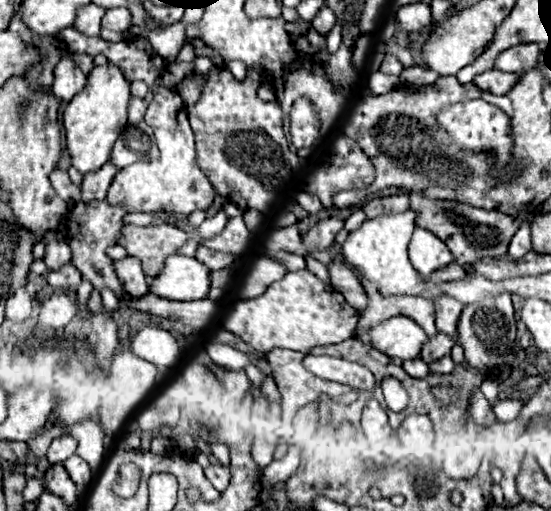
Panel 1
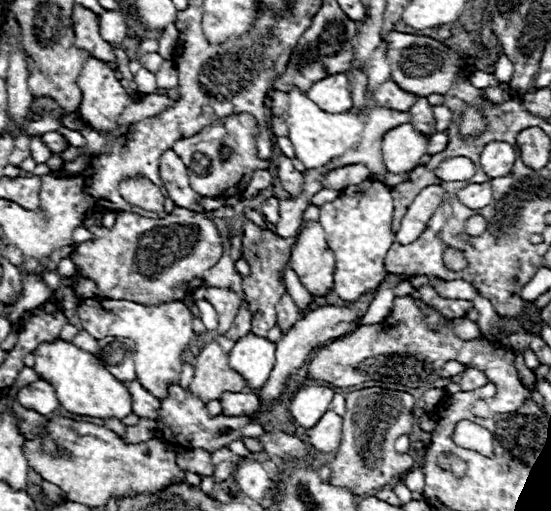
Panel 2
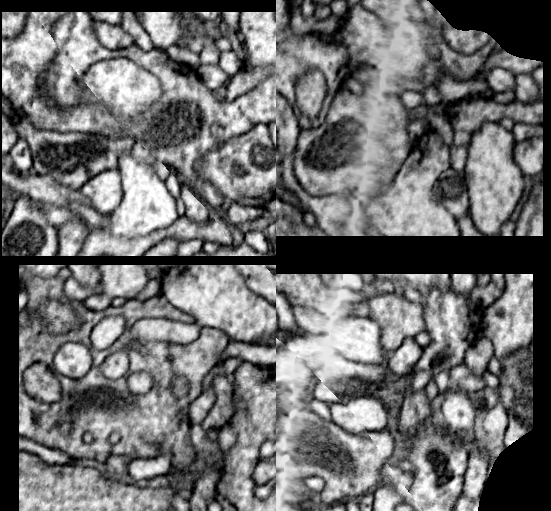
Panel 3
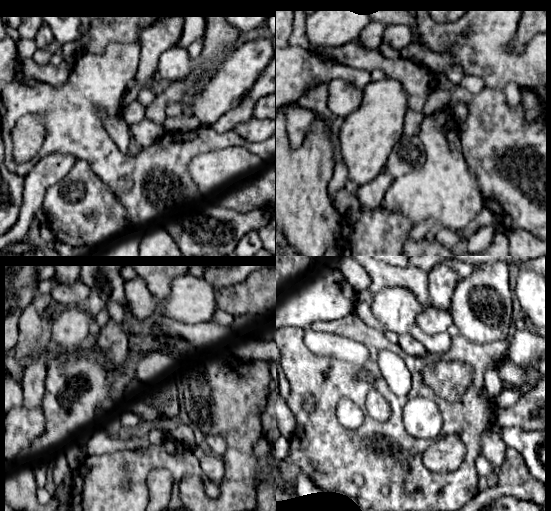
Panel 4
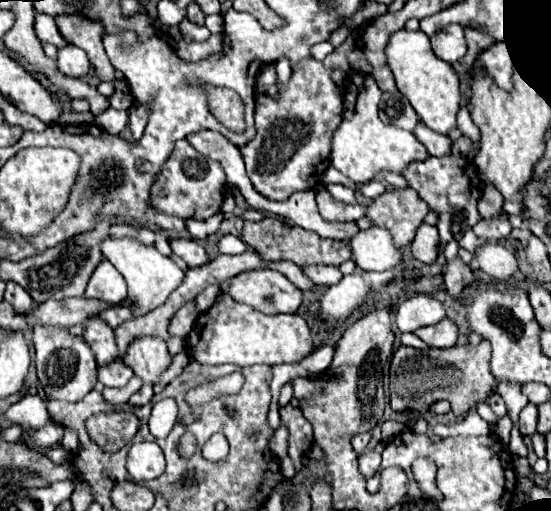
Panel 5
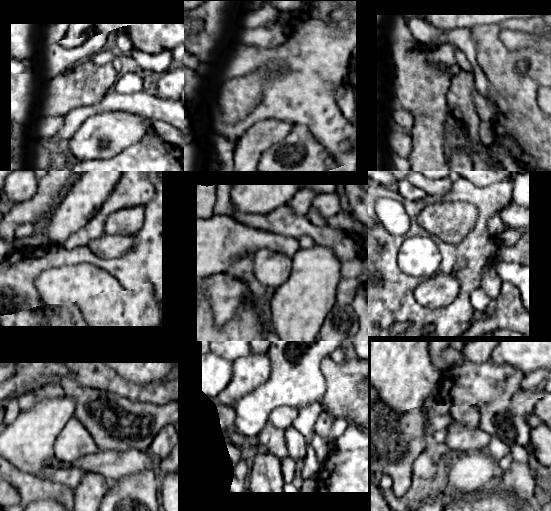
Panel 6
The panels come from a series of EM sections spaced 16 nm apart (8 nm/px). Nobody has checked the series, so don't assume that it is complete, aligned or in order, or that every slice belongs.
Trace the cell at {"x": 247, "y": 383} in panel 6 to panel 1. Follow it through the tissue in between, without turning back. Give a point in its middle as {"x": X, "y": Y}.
{"x": 27, "y": 412}

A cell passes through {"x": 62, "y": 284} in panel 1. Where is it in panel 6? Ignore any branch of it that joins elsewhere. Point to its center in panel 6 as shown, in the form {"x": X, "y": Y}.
{"x": 462, "y": 439}

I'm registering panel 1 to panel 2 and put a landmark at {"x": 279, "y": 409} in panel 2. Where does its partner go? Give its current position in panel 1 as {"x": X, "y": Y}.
{"x": 141, "y": 318}

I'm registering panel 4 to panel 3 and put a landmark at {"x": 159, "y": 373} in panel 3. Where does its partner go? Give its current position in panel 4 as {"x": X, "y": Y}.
{"x": 333, "y": 397}

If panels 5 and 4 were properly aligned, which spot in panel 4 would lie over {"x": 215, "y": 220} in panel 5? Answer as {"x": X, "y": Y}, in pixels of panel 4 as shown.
{"x": 62, "y": 248}

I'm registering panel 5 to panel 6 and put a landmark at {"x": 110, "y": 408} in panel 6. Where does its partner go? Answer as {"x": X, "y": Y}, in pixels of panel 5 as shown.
{"x": 65, "y": 256}

